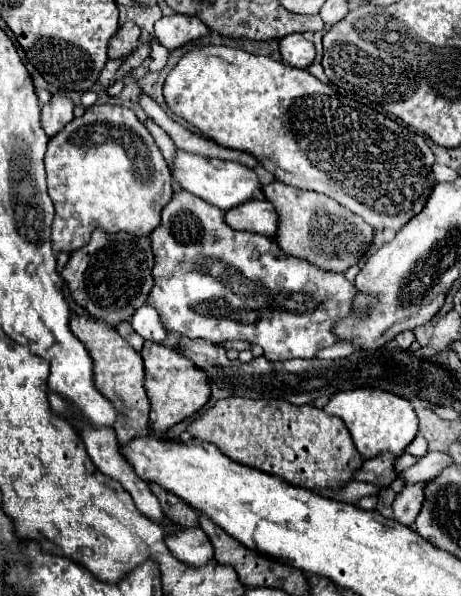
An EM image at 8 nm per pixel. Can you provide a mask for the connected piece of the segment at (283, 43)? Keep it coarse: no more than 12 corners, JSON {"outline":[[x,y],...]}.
{"outline":[[304,34],[280,40],[282,62],[308,68],[316,48]]}

